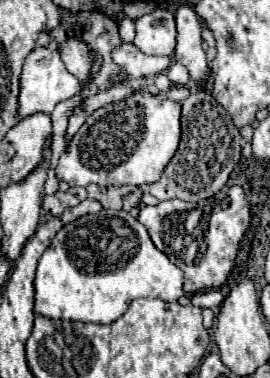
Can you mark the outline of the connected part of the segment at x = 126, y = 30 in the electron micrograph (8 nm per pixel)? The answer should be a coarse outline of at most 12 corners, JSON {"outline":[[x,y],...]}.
{"outline":[[123,18],[119,32],[123,42],[133,42],[133,20]]}

